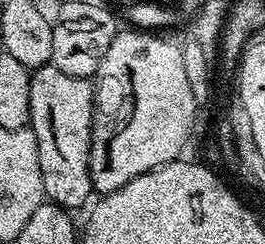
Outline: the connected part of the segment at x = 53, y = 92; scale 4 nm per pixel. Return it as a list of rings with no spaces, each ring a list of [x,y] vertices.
[[[53,65],[40,66],[31,75],[29,84],[29,112],[31,121],[29,129],[35,134],[37,152],[41,164],[41,184],[43,193],[55,205],[64,208],[79,206],[87,197],[92,197],[91,173],[89,172],[89,156],[91,155],[91,121],[95,111],[95,88],[86,78],[65,76]]]

